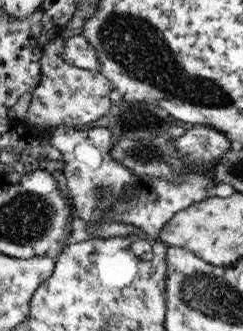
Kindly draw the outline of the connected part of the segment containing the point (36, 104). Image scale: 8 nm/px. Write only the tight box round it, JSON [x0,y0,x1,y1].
[24,30,111,132]

